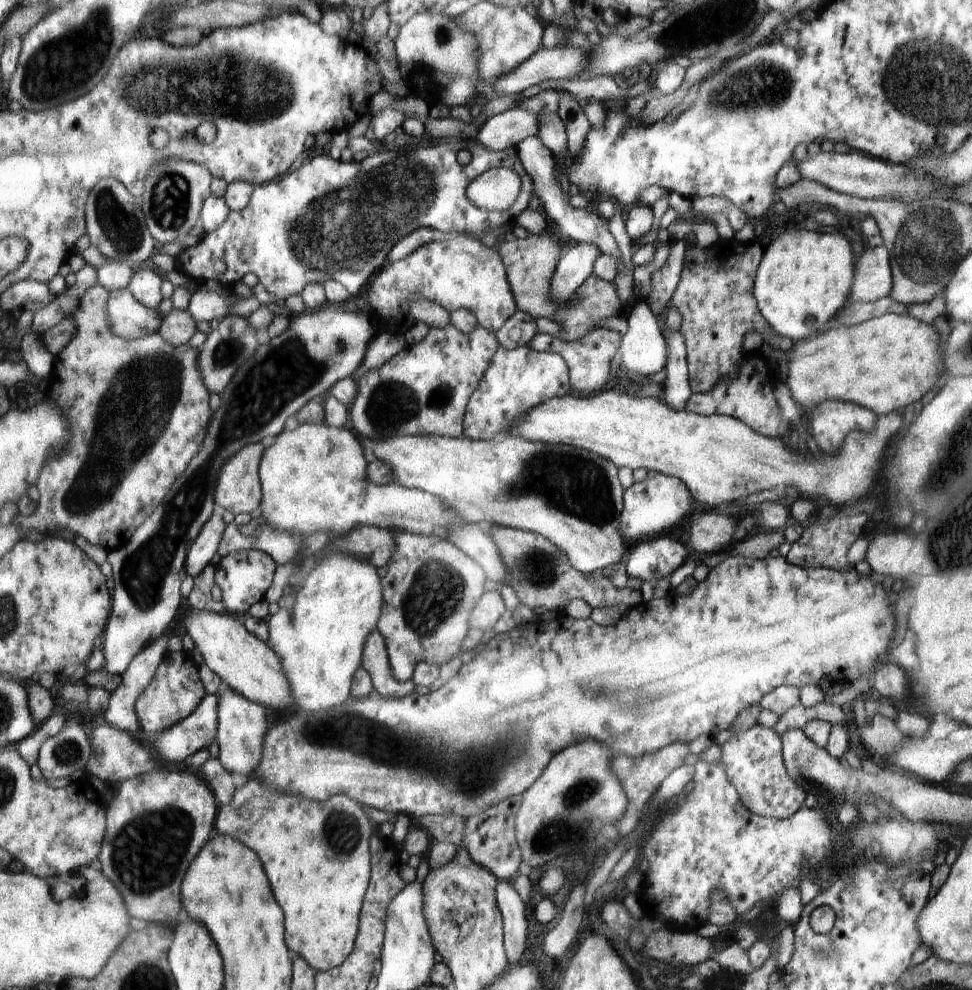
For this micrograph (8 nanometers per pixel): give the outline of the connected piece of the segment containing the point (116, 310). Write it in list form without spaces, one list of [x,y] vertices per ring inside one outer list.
[[[128,288],[110,291],[106,310],[110,330],[118,338],[142,339],[157,333],[162,325],[160,313],[143,306]]]

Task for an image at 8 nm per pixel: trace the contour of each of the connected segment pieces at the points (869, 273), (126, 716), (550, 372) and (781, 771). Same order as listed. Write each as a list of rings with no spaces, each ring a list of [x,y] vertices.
[[[885,246],[868,248],[856,264],[856,274],[850,286],[854,301],[877,302],[892,292],[890,256]]]
[[[168,636],[156,638],[156,641],[145,645],[121,675],[122,683],[110,694],[108,708],[103,715],[111,726],[128,733],[136,733],[139,730],[134,702],[154,678],[160,660],[167,655],[168,639]]]
[[[529,345],[513,350],[499,347],[488,370],[478,382],[478,388],[472,392],[464,414],[465,436],[472,439],[490,440],[508,435],[514,428],[514,422],[524,414],[530,414],[542,402],[564,397],[571,393],[570,368],[562,356],[554,353],[542,353]]]
[[[755,724],[745,732],[732,734],[721,747],[727,778],[739,791],[739,802],[751,814],[786,820],[798,812],[807,794],[789,778],[774,728],[763,728]]]

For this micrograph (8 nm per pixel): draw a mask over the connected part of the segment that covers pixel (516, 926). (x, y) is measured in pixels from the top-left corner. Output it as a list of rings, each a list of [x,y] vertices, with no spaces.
[[[498,880],[495,895],[504,916],[504,944],[507,946],[508,959],[516,967],[524,956],[528,940],[526,906],[512,886],[512,881]]]

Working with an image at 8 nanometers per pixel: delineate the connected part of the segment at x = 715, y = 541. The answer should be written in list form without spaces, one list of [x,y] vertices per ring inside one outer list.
[[[695,514],[690,522],[688,550],[708,554],[718,552],[730,542],[734,530],[736,530],[734,516]]]

